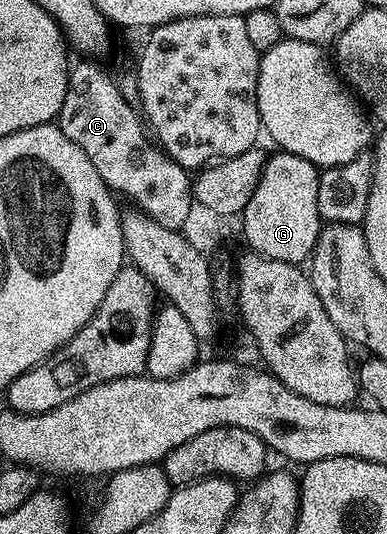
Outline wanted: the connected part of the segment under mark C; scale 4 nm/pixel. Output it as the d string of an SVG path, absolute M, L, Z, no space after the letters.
M82 58L79 64L71 63L70 89L64 94L64 102L56 117L58 129L68 138L72 138L72 142L76 142L76 146L80 146L84 154L88 154L88 162L96 166L96 174L100 174L100 178L111 192L119 197L127 196L137 211L148 214L153 220L160 222L160 226L181 230L187 221L189 208L195 204L191 173L181 168L151 139L144 127L143 117L136 111L135 105L129 104L124 94L120 94L117 79L113 75L110 77L98 64L101 63L94 58Z

